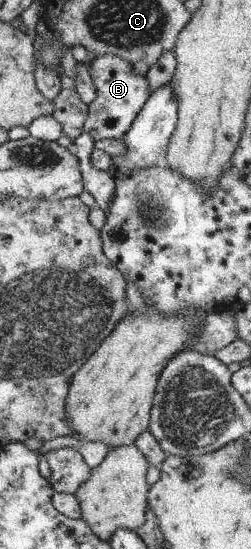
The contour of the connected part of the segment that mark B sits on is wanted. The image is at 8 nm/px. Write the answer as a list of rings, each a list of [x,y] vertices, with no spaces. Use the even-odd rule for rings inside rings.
[[[109,54],[91,59],[88,72],[95,88],[95,98],[87,106],[83,131],[88,133],[92,141],[122,137],[150,95],[146,76],[135,74],[125,60]]]

